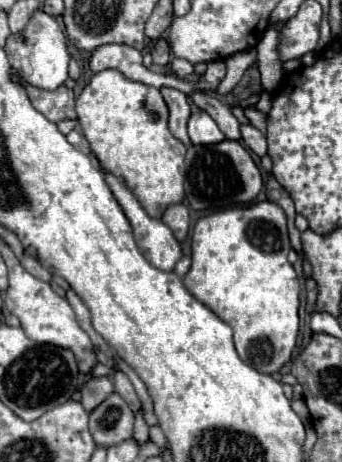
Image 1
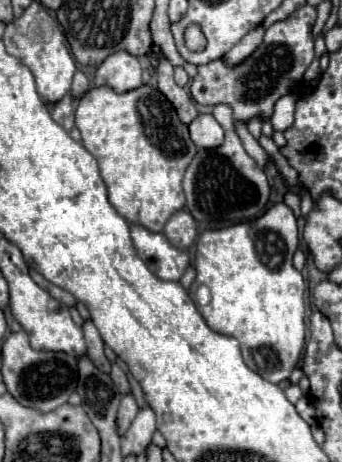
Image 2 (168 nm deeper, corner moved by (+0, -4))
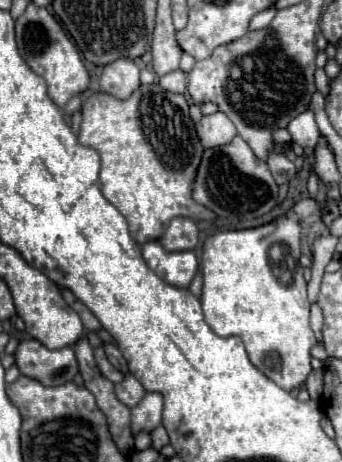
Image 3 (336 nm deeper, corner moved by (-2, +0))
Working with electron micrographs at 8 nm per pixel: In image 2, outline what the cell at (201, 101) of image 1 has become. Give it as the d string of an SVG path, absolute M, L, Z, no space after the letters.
M235 121L235 133L239 135L239 139L241 139L241 143L243 143L245 151L247 151L247 153L257 161L257 165L259 165L259 167L265 167L265 163L269 161L267 153L259 147L257 139L253 139L253 137L251 137L251 133L247 131L247 127L245 127L241 121Z

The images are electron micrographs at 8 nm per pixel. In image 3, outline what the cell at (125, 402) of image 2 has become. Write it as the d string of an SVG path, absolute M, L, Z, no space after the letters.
M125 375L125 379L115 385L115 395L127 407L135 407L143 399L145 389L143 389L143 385L133 375Z

